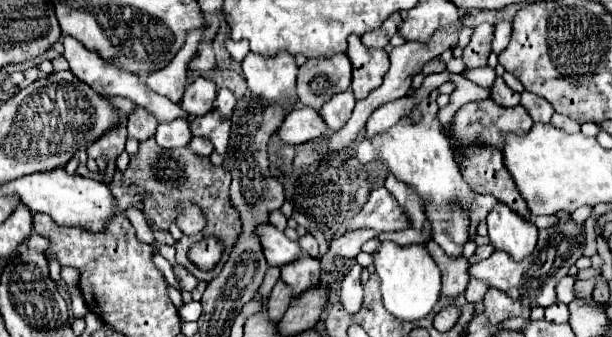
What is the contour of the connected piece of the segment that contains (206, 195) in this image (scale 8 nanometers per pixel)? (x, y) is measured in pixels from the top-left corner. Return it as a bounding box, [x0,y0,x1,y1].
[108,138,238,282]

